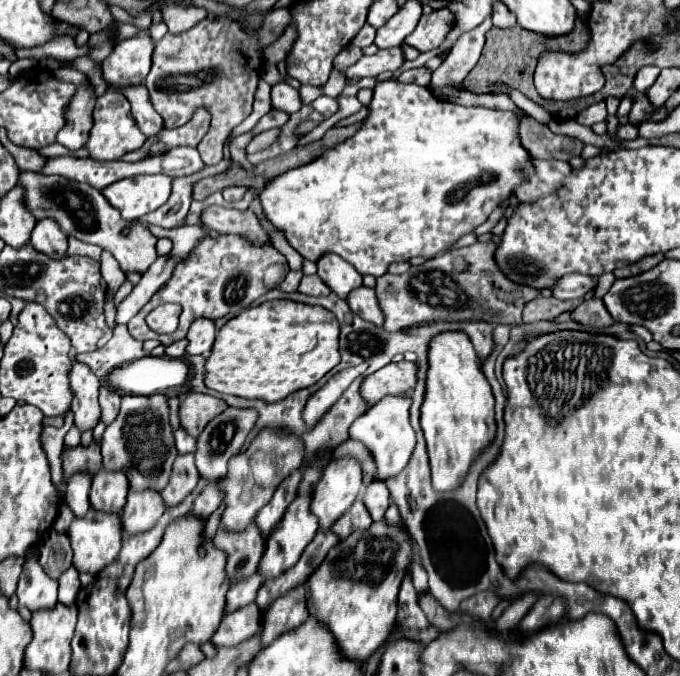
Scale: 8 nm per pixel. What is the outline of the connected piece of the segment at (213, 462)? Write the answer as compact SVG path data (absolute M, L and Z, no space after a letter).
M229 407L221 415L217 415L215 419L211 419L207 423L203 433L197 437L197 449L195 449L195 467L203 479L219 481L227 475L229 459L241 451L241 447L249 435L249 431L253 429L255 421L257 421L257 413L253 413L251 409Z

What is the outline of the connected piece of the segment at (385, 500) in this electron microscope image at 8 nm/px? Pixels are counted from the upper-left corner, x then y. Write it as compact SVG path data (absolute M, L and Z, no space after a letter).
M383 481L371 483L371 485L365 489L361 501L363 501L363 505L369 509L371 519L373 519L373 521L381 521L383 515L385 515L385 511L387 511L387 507L389 507L389 503L391 503L387 485L385 485Z

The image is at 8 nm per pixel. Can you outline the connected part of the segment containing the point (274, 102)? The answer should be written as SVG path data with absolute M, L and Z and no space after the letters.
M277 83L271 87L271 107L283 109L287 113L295 113L301 107L299 93L287 83Z

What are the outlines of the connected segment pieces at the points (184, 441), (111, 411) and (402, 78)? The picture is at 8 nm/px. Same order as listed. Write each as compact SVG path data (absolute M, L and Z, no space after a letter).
M177 429L175 431L175 447L177 447L179 455L193 453L193 437L189 437L183 429Z
M101 387L99 403L101 403L101 411L103 411L101 421L103 421L105 425L109 425L109 423L117 417L117 413L119 413L121 395L119 395L119 393L115 393L115 391L111 391L111 389L107 389L107 387Z
M425 67L411 69L411 71L403 71L397 77L399 83L415 83L415 85L429 85L429 79L431 79L431 73Z

